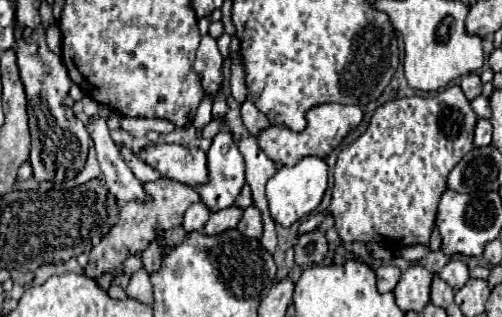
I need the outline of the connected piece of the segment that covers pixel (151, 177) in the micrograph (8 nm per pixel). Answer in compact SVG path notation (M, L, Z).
M120 148L120 152L122 152L122 158L126 160L126 164L132 168L134 176L136 176L140 182L148 184L148 182L156 182L156 180L162 178L162 174L160 174L158 170L154 170L154 168L150 168L148 164L140 162L132 150L128 150L128 148Z

